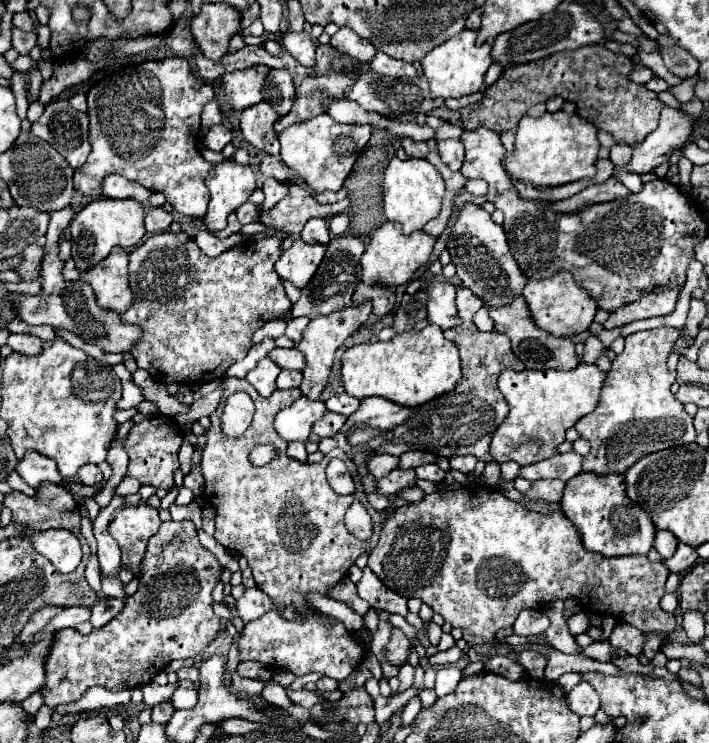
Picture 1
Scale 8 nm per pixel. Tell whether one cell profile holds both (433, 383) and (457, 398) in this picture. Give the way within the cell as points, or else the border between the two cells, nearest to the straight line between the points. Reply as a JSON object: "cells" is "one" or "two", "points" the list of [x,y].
{"cells":"two","points":[[360,400],[366,397],[378,396],[406,407],[417,407],[455,389],[456,383],[461,379],[461,359],[455,343],[446,339],[443,332]]}

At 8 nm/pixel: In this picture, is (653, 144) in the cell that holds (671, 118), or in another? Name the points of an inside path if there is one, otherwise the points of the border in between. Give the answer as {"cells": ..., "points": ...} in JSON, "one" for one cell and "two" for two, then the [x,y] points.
{"cells":"one","points":[[665,131]]}

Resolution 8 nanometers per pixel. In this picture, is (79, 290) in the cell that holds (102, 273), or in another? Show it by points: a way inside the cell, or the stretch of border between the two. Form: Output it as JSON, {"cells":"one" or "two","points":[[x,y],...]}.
{"cells":"two","points":[[81,280],[86,281],[86,283],[92,286],[98,305],[123,314]]}

